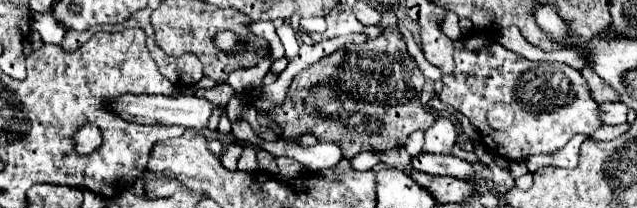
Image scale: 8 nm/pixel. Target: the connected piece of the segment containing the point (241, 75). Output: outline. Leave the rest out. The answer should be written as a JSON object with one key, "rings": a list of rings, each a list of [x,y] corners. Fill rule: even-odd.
{"rings":[[[269,57],[261,59],[255,67],[249,67],[249,69],[237,69],[229,75],[227,83],[235,89],[235,93],[239,95],[245,95],[253,89],[257,89],[259,85],[263,85],[263,77],[269,73],[271,69],[271,63],[269,63]]]}

